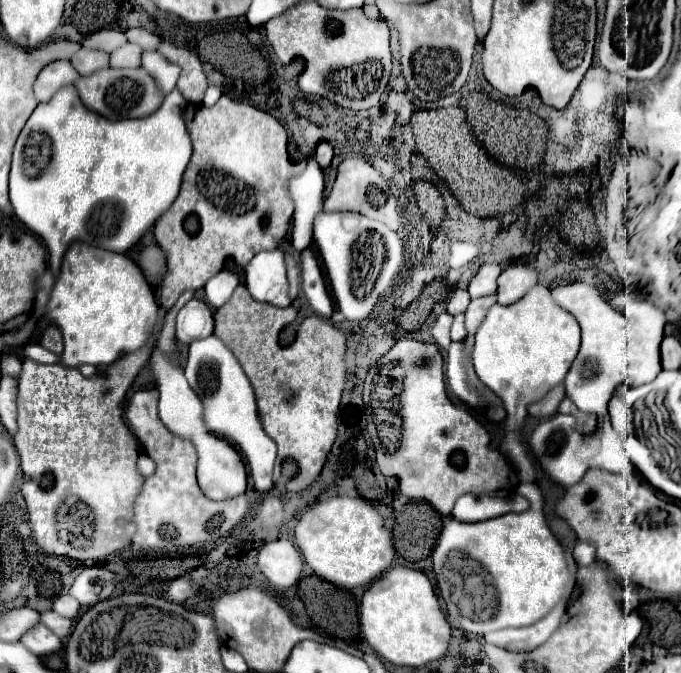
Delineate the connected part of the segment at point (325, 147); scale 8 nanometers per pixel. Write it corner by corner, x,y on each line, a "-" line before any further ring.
326,141
318,143
314,157
318,159
318,163
320,163
322,167
328,167
330,161
332,161
332,147
330,147
330,143
326,143

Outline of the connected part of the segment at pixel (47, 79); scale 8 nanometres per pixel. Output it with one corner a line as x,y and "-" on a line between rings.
54,61
54,63
46,65
34,85
36,99
50,101
50,97
52,97
52,93
56,93
56,89
60,89
64,85
72,85
72,81
76,81
76,77
78,77
78,73
76,73
76,69
72,69
70,61

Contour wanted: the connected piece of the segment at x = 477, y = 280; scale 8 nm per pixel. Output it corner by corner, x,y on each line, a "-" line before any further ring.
496,263
482,265
468,285
470,297
476,299
476,297
484,297
484,295
494,295
496,293
496,279
500,273
502,273
502,267

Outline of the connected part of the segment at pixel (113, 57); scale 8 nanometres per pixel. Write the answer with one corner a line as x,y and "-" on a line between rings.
126,43
110,53
110,67
140,67
142,49
134,43

